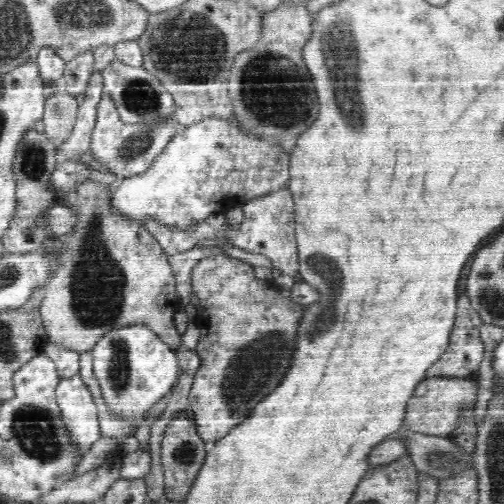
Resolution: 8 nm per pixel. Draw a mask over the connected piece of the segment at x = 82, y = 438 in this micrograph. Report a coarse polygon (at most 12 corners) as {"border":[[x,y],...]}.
{"border":[[80,374],[55,392],[69,435],[87,452],[100,438],[97,406]]}

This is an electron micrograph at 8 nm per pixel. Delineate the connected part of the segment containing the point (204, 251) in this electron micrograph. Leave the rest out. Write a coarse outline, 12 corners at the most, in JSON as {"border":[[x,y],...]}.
{"border":[[196,246],[169,258],[180,310],[190,303],[191,277],[202,258],[226,255],[218,246]]}

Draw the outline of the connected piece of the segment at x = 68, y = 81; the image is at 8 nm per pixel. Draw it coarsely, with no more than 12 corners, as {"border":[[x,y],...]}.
{"border":[[92,49],[65,63],[63,92],[82,94],[94,69]]}

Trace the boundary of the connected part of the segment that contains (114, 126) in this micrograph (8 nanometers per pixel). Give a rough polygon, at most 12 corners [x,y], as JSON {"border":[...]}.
{"border":[[98,102],[90,150],[119,181],[153,166],[178,124],[125,122]]}

